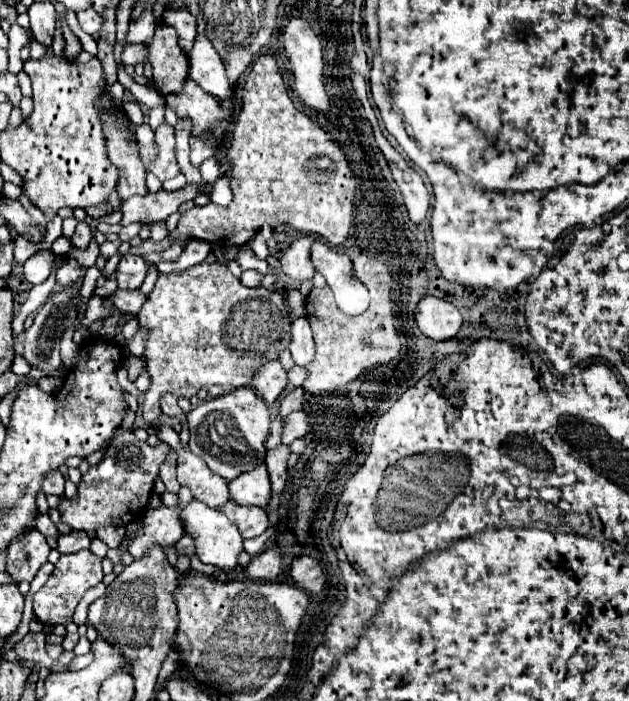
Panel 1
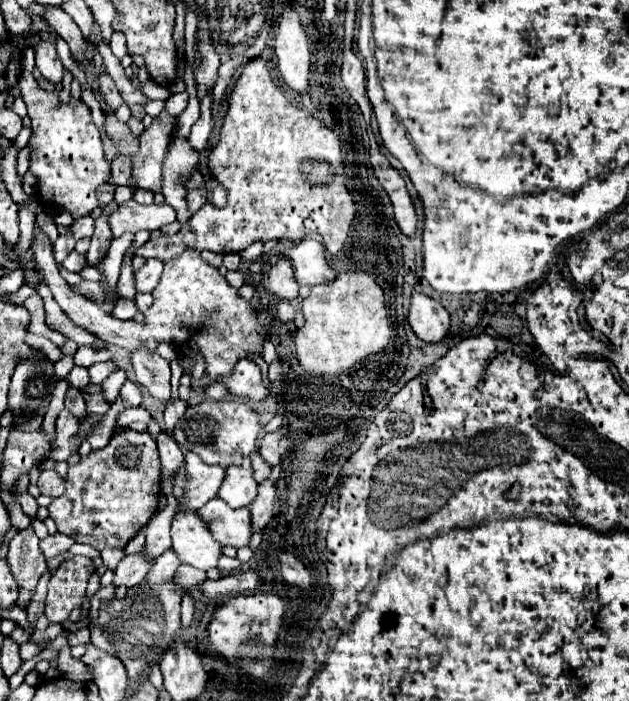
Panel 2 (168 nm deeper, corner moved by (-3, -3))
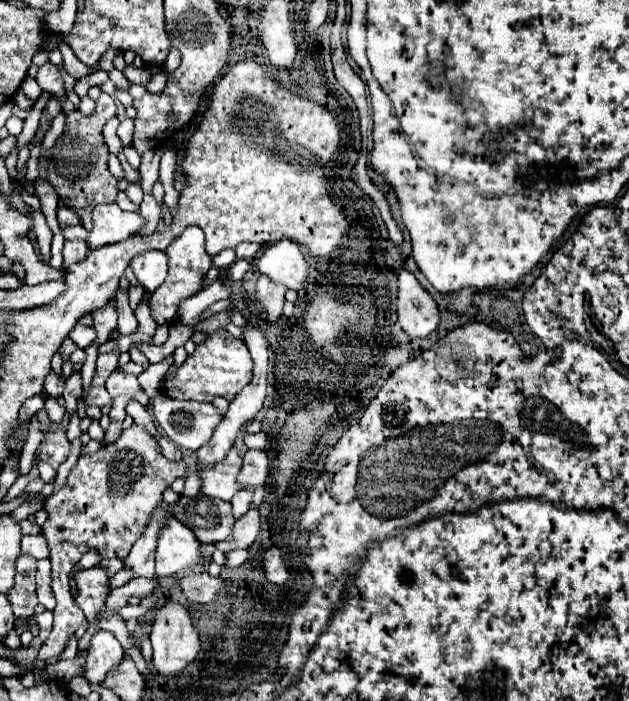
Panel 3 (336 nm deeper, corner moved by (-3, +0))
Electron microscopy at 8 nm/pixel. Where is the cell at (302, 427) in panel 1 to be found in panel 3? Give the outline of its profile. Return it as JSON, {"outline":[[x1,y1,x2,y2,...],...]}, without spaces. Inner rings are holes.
{"outline":[[251,448,245,452,243,456,243,470,241,470,241,488,253,486,259,488,261,484,265,484,267,476,269,476,269,458,265,450,259,448]]}

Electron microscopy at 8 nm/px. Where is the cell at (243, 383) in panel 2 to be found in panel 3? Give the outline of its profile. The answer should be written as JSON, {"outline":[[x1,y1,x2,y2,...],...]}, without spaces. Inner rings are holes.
{"outline":[[221,330,209,334,209,338,195,348,193,356,185,360,185,364,175,372,175,376,167,382,165,390,171,398,177,400,197,400,197,402,213,402,215,396,223,396,229,402,243,390,253,378,253,360,243,340,233,338,229,332]]}

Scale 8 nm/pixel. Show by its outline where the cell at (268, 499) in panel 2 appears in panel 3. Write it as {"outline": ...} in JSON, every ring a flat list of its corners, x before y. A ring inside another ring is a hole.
{"outline":[[249,508,245,516,241,516,233,528,231,538,215,544,221,552,231,552,237,548,249,548,259,536,259,508]]}

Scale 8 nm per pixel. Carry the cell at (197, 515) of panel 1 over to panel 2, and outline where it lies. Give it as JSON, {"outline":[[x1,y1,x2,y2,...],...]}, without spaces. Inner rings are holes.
{"outline":[[195,511,179,513,173,519,171,539,171,551,175,551,181,563,203,571,217,567,221,545,211,537,211,533,207,533,207,525,195,517]]}

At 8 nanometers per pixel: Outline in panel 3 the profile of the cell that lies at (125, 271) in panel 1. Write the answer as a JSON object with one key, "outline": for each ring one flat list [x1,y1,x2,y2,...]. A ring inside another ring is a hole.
{"outline":[[149,250,149,252,133,258,131,268,133,268,139,284,147,292,153,292,163,284,167,276,168,258,164,251]]}

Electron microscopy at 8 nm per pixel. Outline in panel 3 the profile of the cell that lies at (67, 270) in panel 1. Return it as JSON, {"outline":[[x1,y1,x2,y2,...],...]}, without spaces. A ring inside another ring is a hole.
{"outline":[[65,240,63,248,63,268,69,268,71,264,79,264,87,258,89,246,85,240]]}

